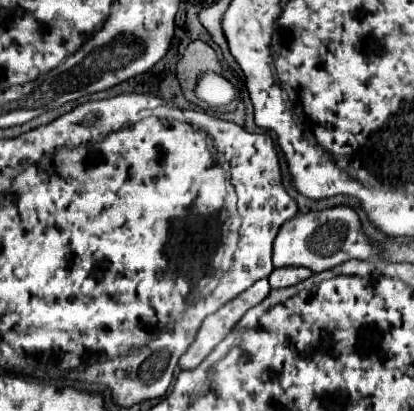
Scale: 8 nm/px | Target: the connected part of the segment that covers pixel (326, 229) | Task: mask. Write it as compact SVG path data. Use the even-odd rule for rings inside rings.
M334 206L322 212L296 214L290 222L282 226L278 238L274 240L274 266L306 266L312 272L332 270L348 260L372 260L384 254L384 248L372 242L372 238L362 230L360 218L352 206Z

